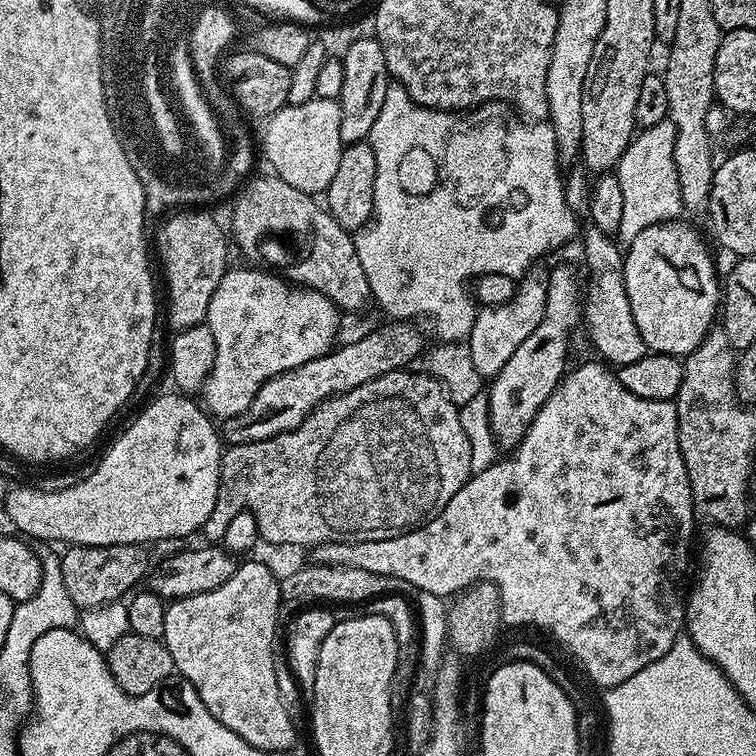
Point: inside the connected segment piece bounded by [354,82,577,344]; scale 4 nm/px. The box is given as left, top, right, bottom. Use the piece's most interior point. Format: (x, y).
(505, 205)

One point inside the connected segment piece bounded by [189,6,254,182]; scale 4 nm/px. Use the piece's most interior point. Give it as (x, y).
(211, 34)

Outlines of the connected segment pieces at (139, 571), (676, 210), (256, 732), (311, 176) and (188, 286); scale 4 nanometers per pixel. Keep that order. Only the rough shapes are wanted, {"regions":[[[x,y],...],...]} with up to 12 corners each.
{"regions":[[[138,544],[60,556],[80,610],[117,603],[150,572]],[[677,127],[641,129],[620,156],[622,219],[631,243],[683,213]],[[252,560],[171,601],[163,641],[208,715],[296,740],[276,677],[278,576]],[[340,101],[287,103],[263,128],[269,169],[327,193],[346,147]],[[206,211],[160,228],[168,324],[207,321],[230,267],[229,237]]]}

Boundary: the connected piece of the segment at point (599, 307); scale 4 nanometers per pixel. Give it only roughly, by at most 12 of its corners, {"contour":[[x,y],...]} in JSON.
{"contour":[[584,232],[582,314],[596,353],[620,367],[648,354],[626,295],[623,251]]}

